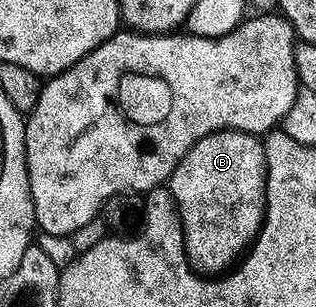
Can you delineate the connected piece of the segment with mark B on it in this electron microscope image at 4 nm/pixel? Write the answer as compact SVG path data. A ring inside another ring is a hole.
M215 131L201 138L181 158L168 180L167 189L182 223L188 263L200 274L215 276L224 273L254 241L263 224L267 203L266 145L256 133Z

